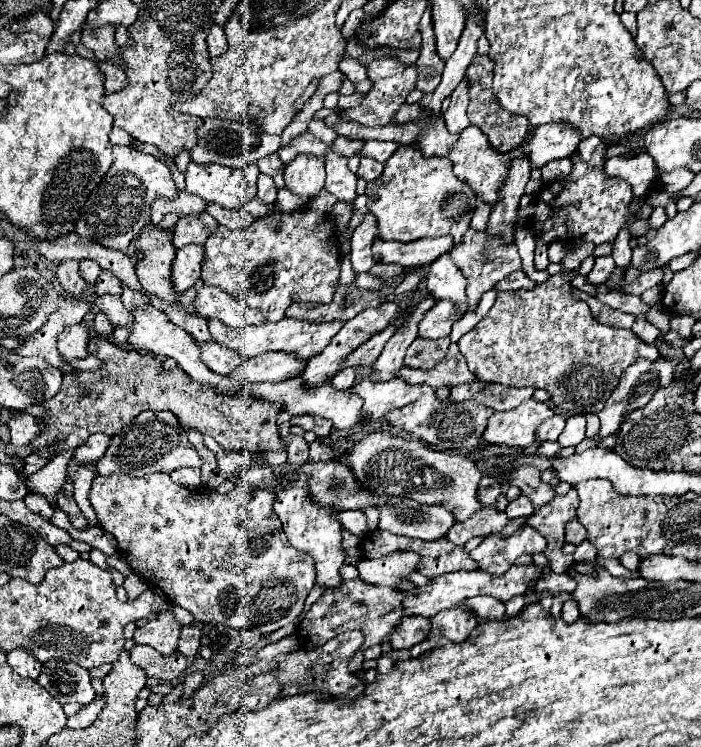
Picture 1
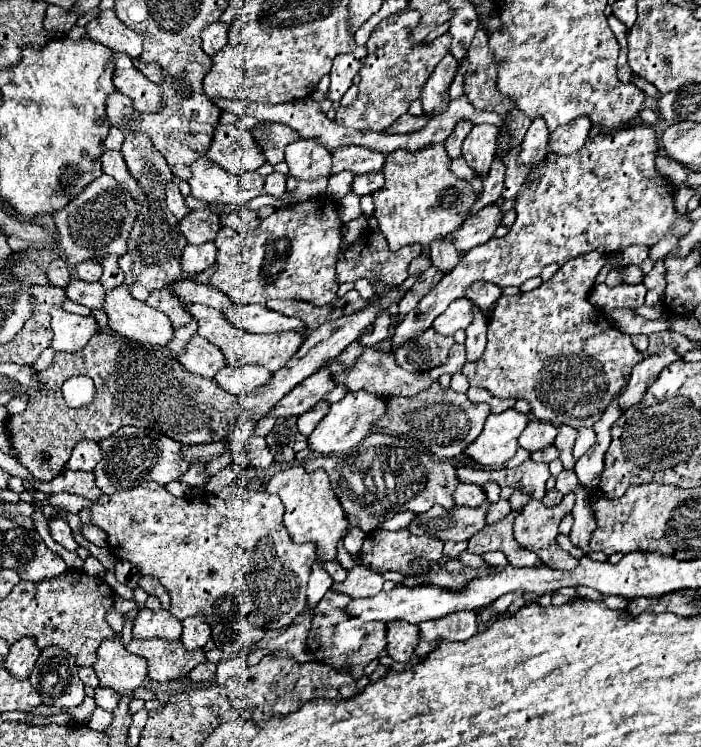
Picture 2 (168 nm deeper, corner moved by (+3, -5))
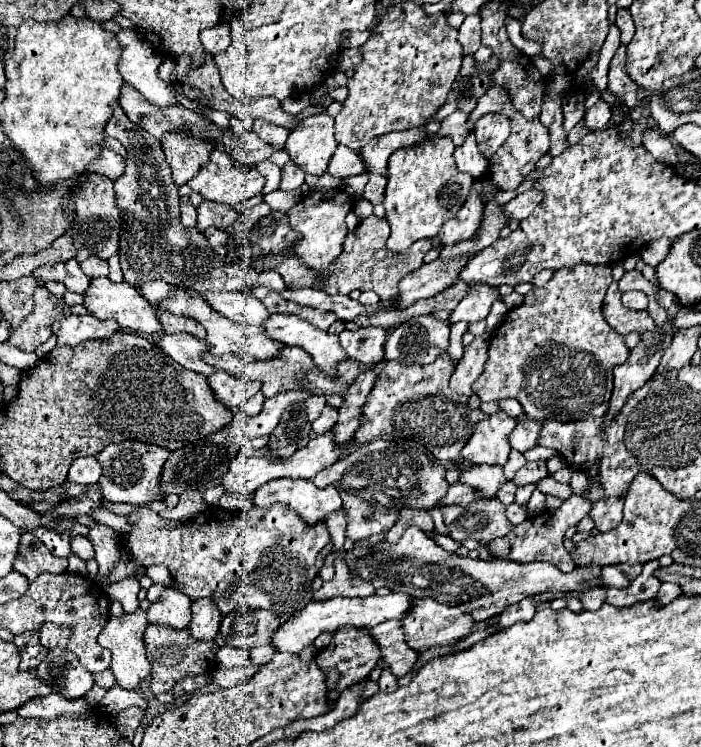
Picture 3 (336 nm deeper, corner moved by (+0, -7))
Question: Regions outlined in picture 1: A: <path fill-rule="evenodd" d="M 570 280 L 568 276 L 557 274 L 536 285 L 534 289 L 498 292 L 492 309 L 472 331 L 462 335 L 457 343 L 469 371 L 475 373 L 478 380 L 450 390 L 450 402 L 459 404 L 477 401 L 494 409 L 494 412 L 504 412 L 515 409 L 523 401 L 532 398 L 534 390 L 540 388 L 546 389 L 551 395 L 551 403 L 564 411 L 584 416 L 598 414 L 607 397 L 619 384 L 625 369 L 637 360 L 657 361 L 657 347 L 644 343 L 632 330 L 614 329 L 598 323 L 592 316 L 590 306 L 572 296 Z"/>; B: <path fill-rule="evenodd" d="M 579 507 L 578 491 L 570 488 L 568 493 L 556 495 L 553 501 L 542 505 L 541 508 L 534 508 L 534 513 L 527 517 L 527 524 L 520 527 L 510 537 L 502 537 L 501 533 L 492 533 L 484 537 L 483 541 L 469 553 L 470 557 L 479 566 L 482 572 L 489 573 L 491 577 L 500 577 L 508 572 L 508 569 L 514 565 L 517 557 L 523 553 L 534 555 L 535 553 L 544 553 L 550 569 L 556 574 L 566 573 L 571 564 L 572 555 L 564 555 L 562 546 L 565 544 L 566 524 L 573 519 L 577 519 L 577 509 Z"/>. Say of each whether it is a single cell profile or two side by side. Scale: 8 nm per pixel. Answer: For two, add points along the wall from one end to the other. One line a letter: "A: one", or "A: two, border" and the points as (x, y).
A: two, border (478, 380), (498, 382), (514, 387), (529, 386), (534, 389)
B: two, border (526, 524), (533, 526), (545, 539), (546, 544), (543, 552)

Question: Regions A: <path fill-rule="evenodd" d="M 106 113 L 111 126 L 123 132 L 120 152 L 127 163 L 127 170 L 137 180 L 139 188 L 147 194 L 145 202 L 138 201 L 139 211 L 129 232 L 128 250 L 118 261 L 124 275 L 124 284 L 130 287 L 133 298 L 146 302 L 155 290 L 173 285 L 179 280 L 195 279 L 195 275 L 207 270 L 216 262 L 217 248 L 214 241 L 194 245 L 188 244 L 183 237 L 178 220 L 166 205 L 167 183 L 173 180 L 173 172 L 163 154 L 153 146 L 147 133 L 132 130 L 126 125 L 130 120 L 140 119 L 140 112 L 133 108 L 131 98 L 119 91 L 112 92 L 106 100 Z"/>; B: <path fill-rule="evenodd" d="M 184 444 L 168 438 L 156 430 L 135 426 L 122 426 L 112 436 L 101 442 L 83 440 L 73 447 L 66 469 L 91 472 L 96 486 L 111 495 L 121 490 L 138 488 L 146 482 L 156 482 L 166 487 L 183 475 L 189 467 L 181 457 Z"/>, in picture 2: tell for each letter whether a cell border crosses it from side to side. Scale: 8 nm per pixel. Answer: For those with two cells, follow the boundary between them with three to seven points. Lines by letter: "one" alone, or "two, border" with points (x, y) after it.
A: two, border (187, 243), (182, 250), (180, 266), (185, 273), (194, 275)
B: two, border (98, 443), (101, 457), (94, 465), (92, 472)

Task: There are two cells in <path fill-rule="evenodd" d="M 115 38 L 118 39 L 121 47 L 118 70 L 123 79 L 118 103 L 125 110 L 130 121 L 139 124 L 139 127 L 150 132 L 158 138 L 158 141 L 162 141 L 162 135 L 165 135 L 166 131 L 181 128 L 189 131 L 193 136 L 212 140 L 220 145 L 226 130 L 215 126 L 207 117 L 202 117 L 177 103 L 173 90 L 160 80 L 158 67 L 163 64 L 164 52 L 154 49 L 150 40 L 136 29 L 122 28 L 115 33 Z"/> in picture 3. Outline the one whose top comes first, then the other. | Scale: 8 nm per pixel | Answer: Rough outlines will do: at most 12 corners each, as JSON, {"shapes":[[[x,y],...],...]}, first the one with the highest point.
{"shapes":[[[136,29],[115,33],[123,81],[159,107],[176,104],[160,80],[164,52]],[[122,83],[118,103],[130,121],[162,141],[181,128],[220,145],[226,131],[176,103],[159,107]]]}

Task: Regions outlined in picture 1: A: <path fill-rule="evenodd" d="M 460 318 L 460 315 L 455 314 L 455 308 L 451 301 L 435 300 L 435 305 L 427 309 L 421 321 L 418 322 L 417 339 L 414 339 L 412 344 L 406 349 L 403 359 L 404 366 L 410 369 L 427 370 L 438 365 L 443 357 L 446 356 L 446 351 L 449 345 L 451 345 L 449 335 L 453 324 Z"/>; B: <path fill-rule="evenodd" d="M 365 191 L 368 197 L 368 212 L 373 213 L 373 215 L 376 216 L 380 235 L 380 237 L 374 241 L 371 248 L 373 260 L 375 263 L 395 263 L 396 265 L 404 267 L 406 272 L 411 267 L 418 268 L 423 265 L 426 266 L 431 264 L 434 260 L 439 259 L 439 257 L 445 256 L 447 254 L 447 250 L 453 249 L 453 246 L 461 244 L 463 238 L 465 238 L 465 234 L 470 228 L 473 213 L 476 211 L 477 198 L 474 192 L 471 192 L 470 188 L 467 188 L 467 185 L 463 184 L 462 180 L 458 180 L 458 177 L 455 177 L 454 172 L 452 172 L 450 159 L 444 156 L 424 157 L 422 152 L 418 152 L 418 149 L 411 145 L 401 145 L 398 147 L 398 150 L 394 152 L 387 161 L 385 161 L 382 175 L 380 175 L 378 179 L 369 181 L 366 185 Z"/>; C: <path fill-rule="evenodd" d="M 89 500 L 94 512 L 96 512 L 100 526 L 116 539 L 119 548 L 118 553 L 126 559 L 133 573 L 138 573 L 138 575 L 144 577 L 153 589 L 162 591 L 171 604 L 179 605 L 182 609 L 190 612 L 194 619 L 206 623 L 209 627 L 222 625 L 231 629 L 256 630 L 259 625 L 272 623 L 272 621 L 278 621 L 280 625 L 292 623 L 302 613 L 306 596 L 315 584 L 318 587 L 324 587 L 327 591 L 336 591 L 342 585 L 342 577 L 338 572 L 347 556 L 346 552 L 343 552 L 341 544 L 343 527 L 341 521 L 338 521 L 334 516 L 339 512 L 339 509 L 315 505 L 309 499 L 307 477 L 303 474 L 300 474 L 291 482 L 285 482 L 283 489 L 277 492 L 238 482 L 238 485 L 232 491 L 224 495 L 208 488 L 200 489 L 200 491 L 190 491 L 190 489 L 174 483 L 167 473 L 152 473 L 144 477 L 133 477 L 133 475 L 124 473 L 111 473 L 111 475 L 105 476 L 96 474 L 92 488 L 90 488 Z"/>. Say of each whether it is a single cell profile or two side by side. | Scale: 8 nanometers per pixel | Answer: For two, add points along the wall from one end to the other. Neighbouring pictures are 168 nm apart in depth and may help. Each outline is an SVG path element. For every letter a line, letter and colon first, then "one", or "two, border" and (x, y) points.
A: two, border (448, 336), (434, 339), (417, 337)
B: two, border (378, 238), (407, 242), (409, 240), (447, 235), (453, 245)
C: two, border (277, 492), (272, 510), (286, 539), (310, 557), (315, 583)

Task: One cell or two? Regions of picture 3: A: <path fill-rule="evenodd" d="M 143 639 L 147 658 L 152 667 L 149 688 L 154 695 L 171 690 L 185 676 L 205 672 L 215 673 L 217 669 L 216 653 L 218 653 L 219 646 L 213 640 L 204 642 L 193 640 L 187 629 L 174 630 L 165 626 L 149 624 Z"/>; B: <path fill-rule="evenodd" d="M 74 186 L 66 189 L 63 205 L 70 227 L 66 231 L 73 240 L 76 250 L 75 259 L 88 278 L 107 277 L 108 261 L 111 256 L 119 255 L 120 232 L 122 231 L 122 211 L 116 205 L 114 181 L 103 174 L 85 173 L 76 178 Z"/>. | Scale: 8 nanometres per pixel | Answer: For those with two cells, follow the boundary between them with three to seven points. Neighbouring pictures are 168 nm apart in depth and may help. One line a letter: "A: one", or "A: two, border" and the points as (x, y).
A: one
B: two, border (106, 260), (97, 255), (90, 255), (80, 263)

